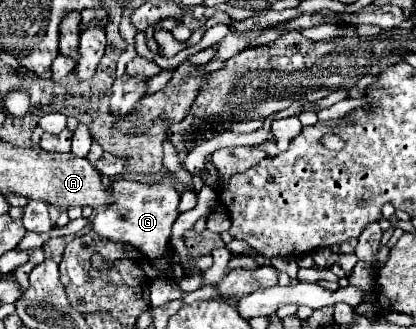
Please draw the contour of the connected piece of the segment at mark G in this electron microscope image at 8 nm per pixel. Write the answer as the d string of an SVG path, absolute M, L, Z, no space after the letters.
M115 178L111 182L111 192L115 198L115 204L97 210L93 216L91 228L103 238L109 238L113 242L125 242L145 254L161 272L165 272L171 264L171 226L177 220L179 212L179 194L173 190L169 178L163 178L159 184L141 184L125 178Z

